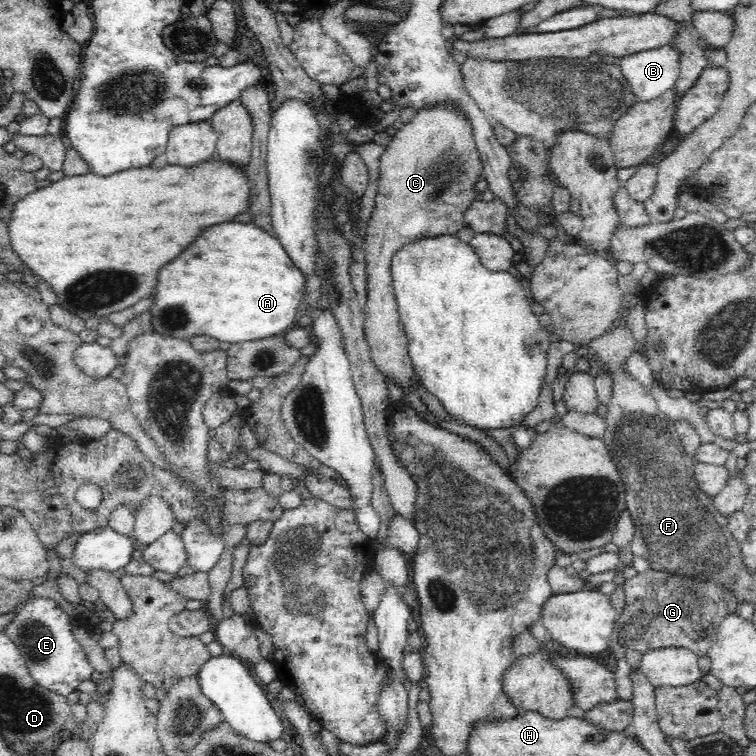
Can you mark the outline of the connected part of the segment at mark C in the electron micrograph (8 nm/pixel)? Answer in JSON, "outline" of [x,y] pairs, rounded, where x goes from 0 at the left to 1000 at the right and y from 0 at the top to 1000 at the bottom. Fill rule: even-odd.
{"outline":[[[577,138],[569,143],[558,143],[548,148],[540,163],[530,163],[519,187],[508,196],[503,208],[503,230],[500,254],[495,267],[495,278],[485,291],[483,310],[483,351],[487,364],[487,397],[481,402],[483,451],[488,454],[491,475],[497,488],[508,497],[515,497],[524,508],[548,517],[545,503],[552,495],[544,481],[540,467],[540,450],[532,422],[526,414],[526,399],[520,381],[517,360],[519,339],[537,323],[550,320],[553,313],[602,312],[616,299],[614,279],[627,265],[630,241],[636,231],[638,218],[626,181],[622,160],[612,148],[607,148],[599,138]]]}

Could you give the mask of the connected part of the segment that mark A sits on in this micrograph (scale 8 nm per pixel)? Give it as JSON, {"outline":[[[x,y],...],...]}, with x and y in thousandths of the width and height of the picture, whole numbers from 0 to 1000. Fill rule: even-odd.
{"outline":[[[296,294],[291,299],[272,302],[257,323],[230,341],[230,347],[214,352],[204,384],[204,402],[197,410],[198,426],[206,440],[235,448],[278,444],[295,458],[347,450],[382,437],[406,381],[407,370],[378,339],[362,310],[349,310],[349,304],[339,302],[337,296]]]}

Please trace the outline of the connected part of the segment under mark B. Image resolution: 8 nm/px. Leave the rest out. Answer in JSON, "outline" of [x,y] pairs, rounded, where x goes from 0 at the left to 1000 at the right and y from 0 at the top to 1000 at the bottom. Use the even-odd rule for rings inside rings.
{"outline":[[[886,58],[872,61],[865,66],[853,66],[841,71],[821,75],[820,94],[825,110],[832,112],[832,126],[839,126],[843,135],[865,132],[882,119],[893,116],[893,108],[899,101],[899,83],[897,67]]]}

